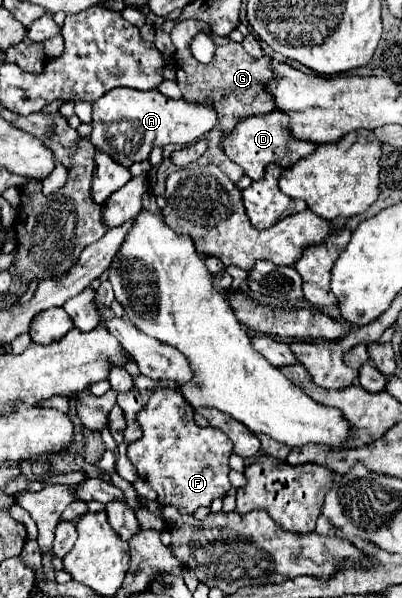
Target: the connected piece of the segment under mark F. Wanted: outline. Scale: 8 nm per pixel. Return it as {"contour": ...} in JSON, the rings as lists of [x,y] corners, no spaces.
{"contour":[[[157,389],[137,415],[137,423],[143,431],[141,439],[127,447],[127,457],[139,471],[139,477],[149,481],[157,491],[157,501],[161,505],[173,505],[187,515],[199,507],[209,507],[213,499],[225,497],[231,491],[227,479],[229,455],[233,451],[231,439],[215,427],[197,427],[193,413],[193,407],[177,389]]]}

